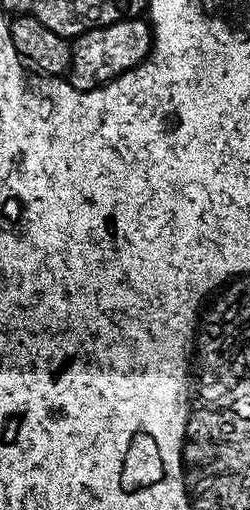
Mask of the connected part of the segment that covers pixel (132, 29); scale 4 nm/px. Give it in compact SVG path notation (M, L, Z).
M145 18L120 20L118 24L109 24L105 28L92 28L72 41L73 61L67 73L72 87L79 92L89 92L102 84L113 80L124 72L130 72L137 64L148 61L153 47L153 30Z

